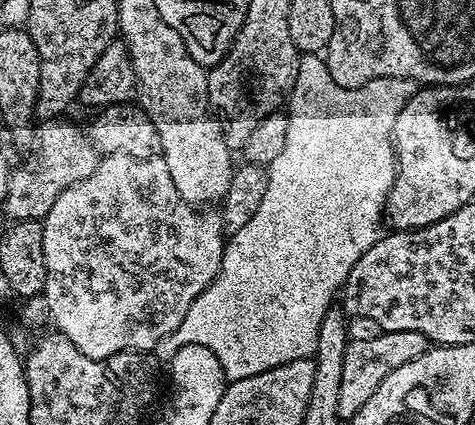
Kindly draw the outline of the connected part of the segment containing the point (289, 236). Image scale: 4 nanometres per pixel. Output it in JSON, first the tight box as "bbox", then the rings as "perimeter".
{"bbox":[155,54,406,381],"perimeter":[[[301,54],[299,72],[287,99],[287,140],[283,140],[283,152],[267,167],[269,179],[263,204],[226,241],[215,280],[187,308],[183,324],[159,340],[155,351],[158,359],[171,360],[179,348],[199,344],[215,352],[226,379],[237,381],[291,360],[308,358],[316,351],[319,324],[334,305],[333,297],[338,297],[359,256],[383,237],[383,211],[397,175],[397,159],[393,156],[395,116],[405,106],[406,95],[377,98],[377,88],[377,82],[354,90],[343,88],[331,80],[324,57]]]}

